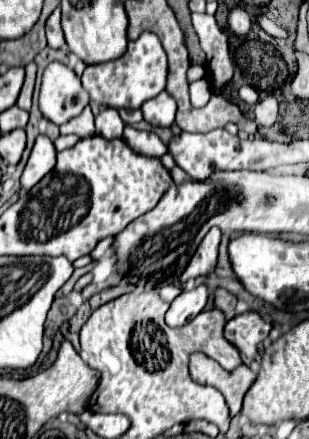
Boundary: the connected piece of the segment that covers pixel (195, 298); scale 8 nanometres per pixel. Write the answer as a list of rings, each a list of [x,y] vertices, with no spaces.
[[[204,284],[196,286],[194,290],[184,290],[172,304],[170,310],[166,312],[166,324],[172,328],[184,326],[186,322],[194,320],[206,306],[208,302],[208,288]]]

